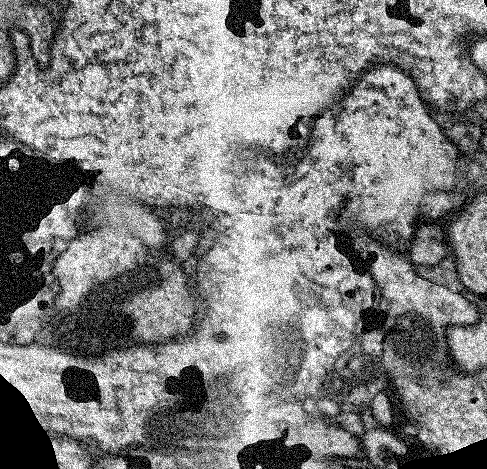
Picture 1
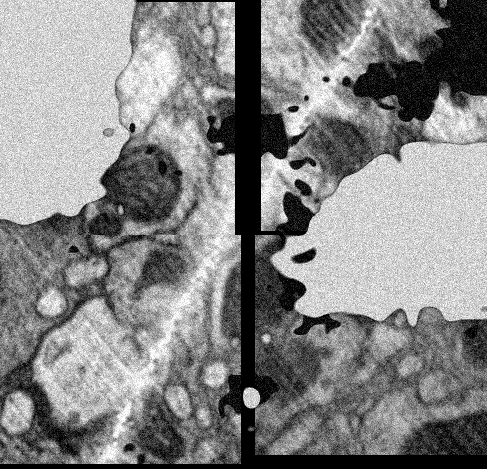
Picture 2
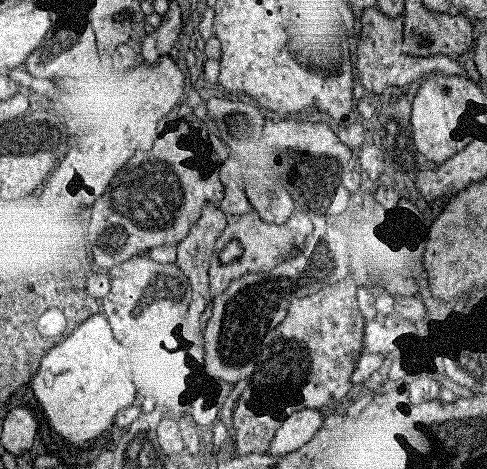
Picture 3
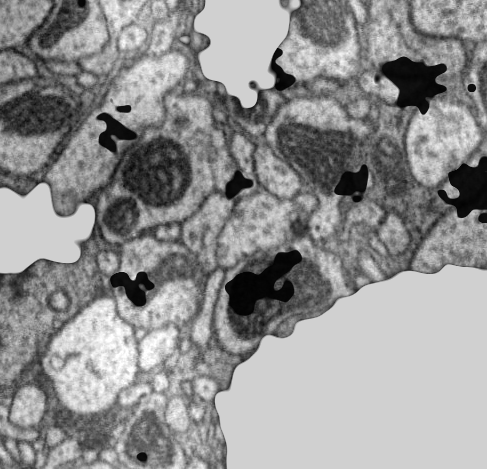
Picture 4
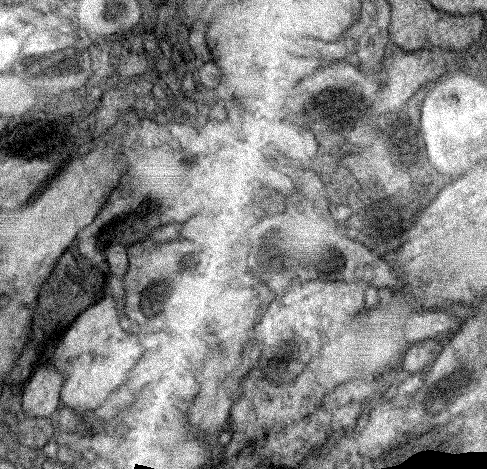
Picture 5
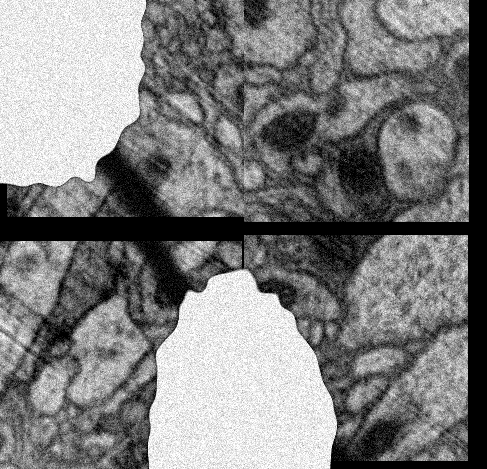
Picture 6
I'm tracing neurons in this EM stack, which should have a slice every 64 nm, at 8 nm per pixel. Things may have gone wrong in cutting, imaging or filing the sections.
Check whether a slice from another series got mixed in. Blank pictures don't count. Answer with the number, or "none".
1

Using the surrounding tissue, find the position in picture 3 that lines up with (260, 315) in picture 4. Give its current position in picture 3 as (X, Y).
(252, 337)

